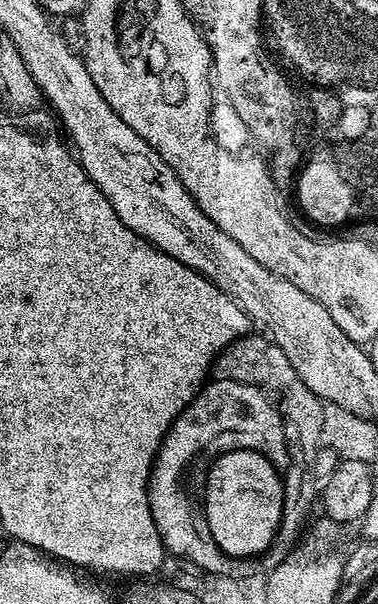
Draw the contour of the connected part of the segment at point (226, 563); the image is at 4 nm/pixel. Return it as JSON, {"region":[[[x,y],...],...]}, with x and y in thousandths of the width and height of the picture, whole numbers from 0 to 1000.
{"region":[[[487,776],[468,780],[463,805],[452,808],[458,818],[458,834],[447,834],[437,825],[426,828],[426,841],[410,841],[410,831],[394,831],[402,856],[418,861],[413,876],[421,877],[426,899],[439,912],[458,919],[484,924],[516,939],[548,947],[545,952],[569,957],[619,960],[669,952],[669,929],[664,922],[606,921],[574,897],[558,881],[556,868],[548,864],[540,846],[505,831],[489,803]]]}

